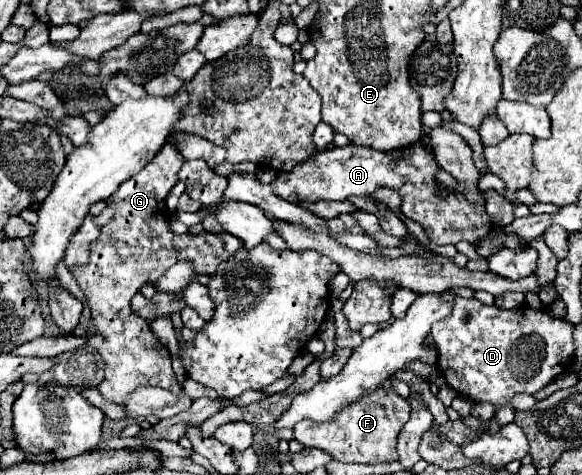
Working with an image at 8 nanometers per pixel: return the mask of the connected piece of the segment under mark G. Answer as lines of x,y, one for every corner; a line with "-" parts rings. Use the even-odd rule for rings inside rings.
167,142
159,154
153,158
153,162
149,162
139,174
135,174
133,178
129,178
127,182
123,182
119,186
119,208
115,208
115,216
109,224
105,224
101,228
101,236
99,240
95,240
91,244
91,258
89,264
85,268
73,270
73,276
77,278
83,294
87,296
89,304
91,304
92,330
78,324
73,333
76,336
89,335
87,344
93,347
107,362
105,366
105,378
103,382
97,386
99,392
105,396
105,400
115,402
115,404
125,404
129,394
133,394
139,386
159,386
165,388
173,394
181,394
181,386
175,378
175,372
171,368
171,356
167,352
165,346
161,346
161,342
157,340
157,336
153,334
151,326
147,324
147,320
143,322
143,318
131,308
131,298
141,292
141,288
145,284
155,286
159,282
159,278
163,276
163,272
167,268
171,268
175,262
179,260
187,260
195,266
195,270
217,270
217,266
229,258
235,256
237,250
243,248
243,242
227,232
223,234
211,234
211,232
203,232
203,234
175,234
169,230
169,214
167,214
167,204
165,198
169,196
171,188
177,184
177,172
179,166
183,164
183,156

